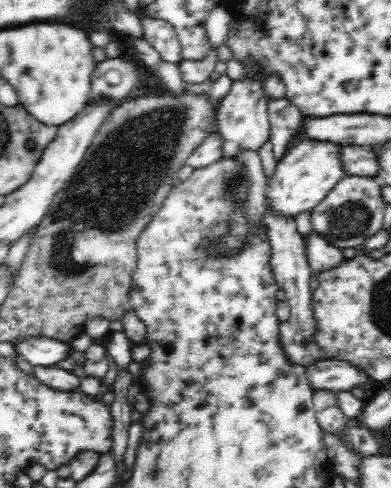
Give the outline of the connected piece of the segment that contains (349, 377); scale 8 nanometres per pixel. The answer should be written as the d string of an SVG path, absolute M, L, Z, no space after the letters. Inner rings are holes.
M324 359L304 368L306 377L310 379L312 390L328 389L340 392L350 392L354 388L368 384L371 378L364 369L348 361Z

